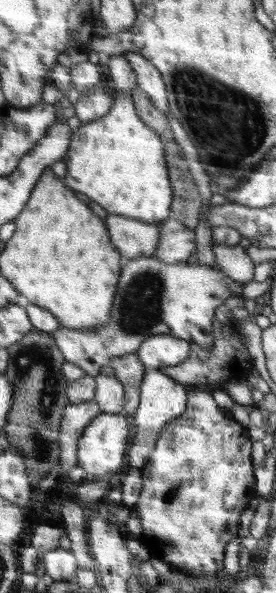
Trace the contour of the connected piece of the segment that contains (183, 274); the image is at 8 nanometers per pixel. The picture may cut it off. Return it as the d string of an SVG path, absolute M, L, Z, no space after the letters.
M140 256L129 259L124 268L120 296L116 296L116 312L111 312L106 324L92 330L60 327L52 333L65 361L79 365L90 376L100 374L103 366L110 366L112 358L136 353L144 340L159 334L172 335L211 350L214 312L242 288L240 281L226 275L218 265L165 263L154 256Z

